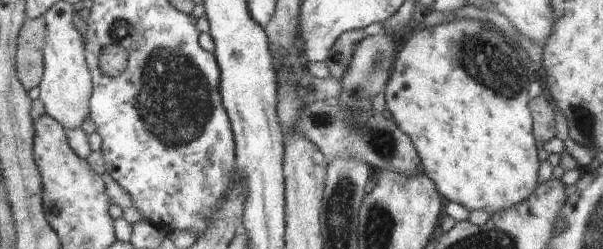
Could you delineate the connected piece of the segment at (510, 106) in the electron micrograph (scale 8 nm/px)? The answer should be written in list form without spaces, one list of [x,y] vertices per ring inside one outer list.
[[[454,17],[451,19],[409,33],[408,41],[402,46],[402,50],[397,52],[393,70],[385,88],[386,106],[390,110],[392,120],[397,124],[397,127],[406,136],[410,137],[418,156],[421,158],[425,174],[434,181],[439,194],[444,196],[446,200],[466,206],[470,211],[487,210],[492,216],[494,213],[500,213],[519,202],[525,201],[535,192],[535,188],[538,186],[537,178],[541,163],[538,160],[537,152],[539,150],[536,149],[536,140],[533,135],[533,118],[528,106],[528,100],[530,99],[528,96],[529,80],[512,44],[506,41],[506,37],[496,26],[492,25],[490,27],[490,23],[470,18],[458,19]]]

